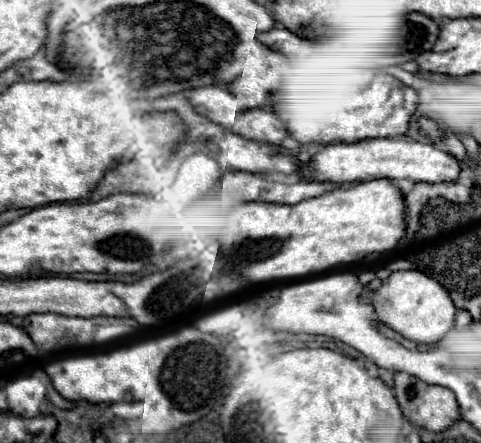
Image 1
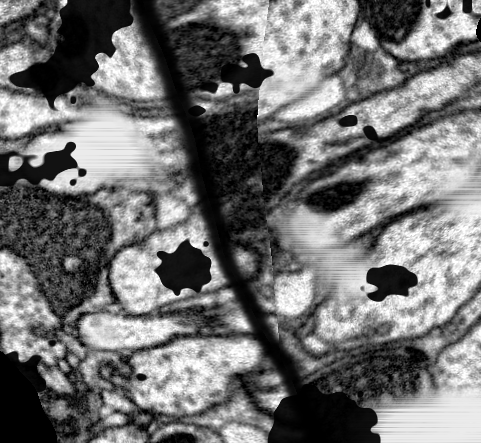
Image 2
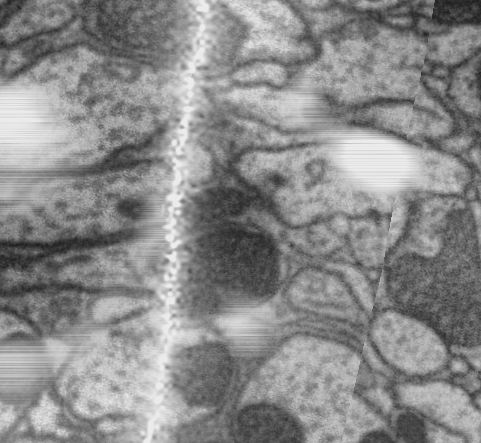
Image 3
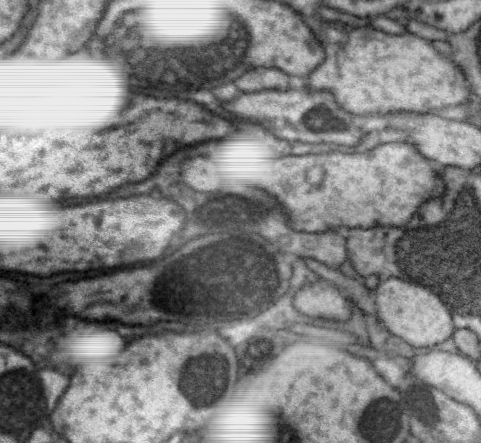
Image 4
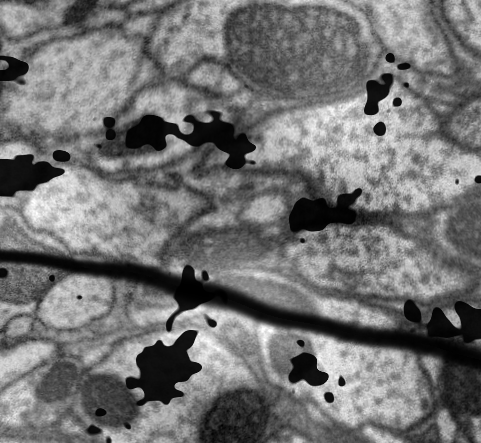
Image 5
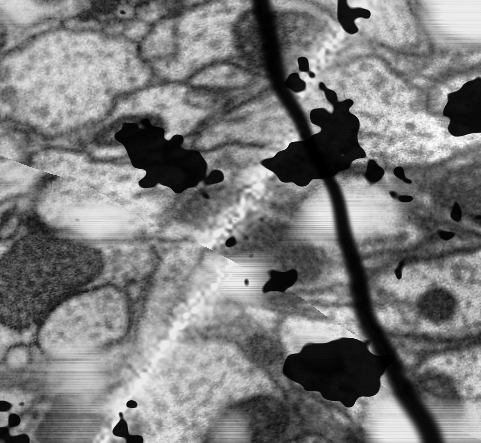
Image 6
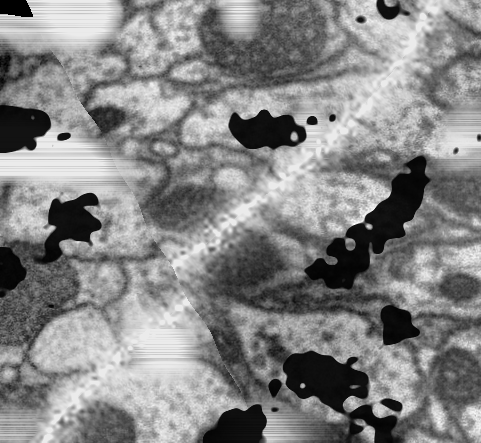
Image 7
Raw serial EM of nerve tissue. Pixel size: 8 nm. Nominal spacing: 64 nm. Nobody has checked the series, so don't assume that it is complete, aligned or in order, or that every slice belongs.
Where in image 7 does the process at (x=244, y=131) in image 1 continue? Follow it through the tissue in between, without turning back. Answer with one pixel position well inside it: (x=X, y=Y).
(x=190, y=71)

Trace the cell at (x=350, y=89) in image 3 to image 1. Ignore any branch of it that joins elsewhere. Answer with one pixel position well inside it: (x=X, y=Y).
(x=354, y=104)

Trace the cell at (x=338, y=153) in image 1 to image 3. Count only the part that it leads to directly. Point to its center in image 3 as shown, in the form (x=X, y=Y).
(x=430, y=172)

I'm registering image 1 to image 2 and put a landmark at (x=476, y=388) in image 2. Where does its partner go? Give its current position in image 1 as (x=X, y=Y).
(x=15, y=12)

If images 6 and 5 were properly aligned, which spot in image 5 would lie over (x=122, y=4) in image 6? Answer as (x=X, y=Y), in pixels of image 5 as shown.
(x=117, y=1)

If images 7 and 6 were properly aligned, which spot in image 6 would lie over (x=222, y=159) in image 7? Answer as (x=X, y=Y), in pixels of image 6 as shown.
(x=235, y=159)

